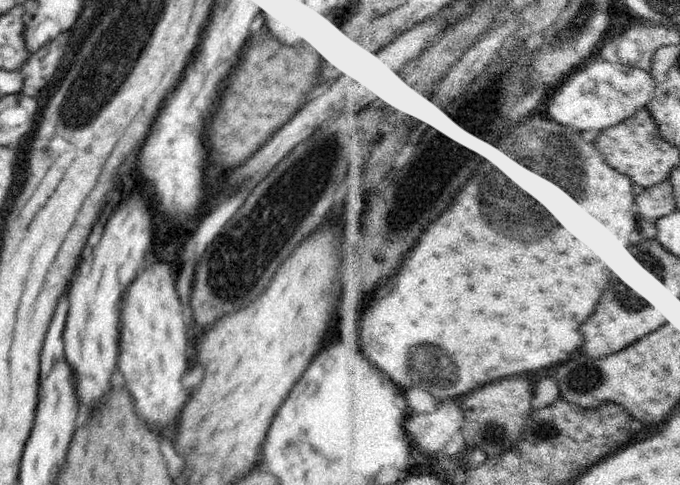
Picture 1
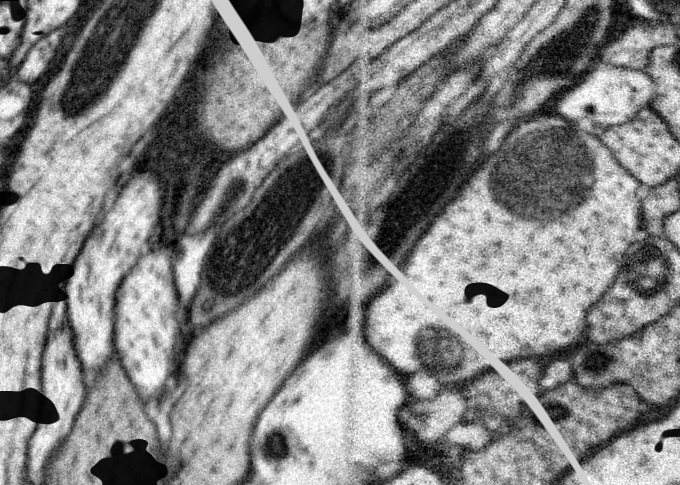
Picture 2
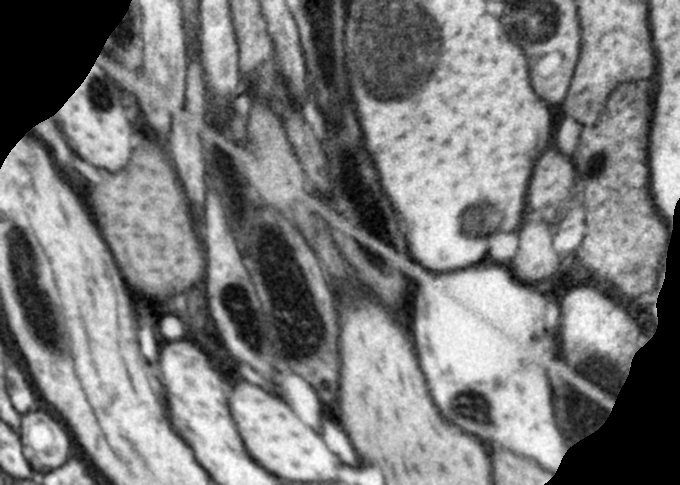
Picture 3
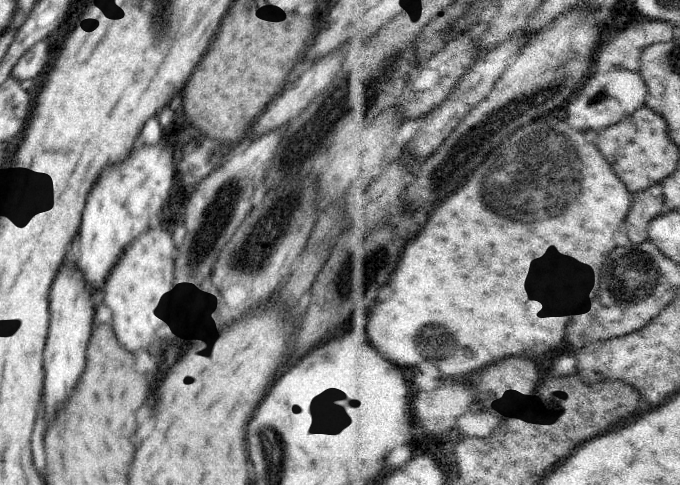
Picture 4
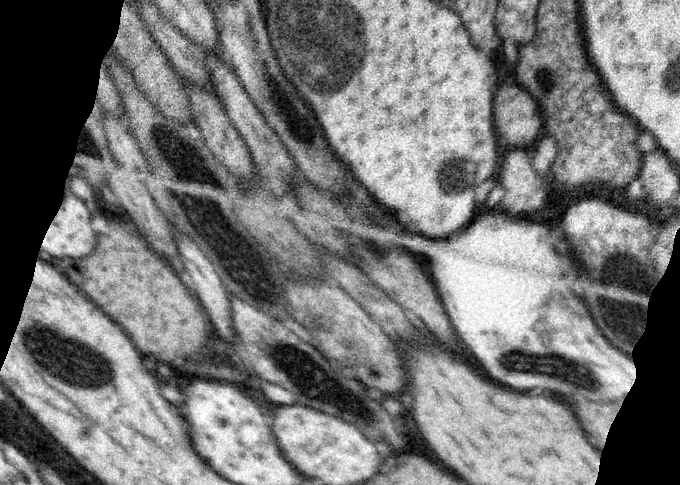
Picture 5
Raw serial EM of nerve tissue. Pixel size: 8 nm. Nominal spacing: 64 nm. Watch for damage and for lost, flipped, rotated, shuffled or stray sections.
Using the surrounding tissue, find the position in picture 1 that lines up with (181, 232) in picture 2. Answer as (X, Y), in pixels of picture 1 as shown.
(178, 240)

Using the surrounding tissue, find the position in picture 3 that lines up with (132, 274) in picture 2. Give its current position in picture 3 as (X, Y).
(249, 424)

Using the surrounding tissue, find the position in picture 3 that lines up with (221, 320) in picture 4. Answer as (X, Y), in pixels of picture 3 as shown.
(338, 384)

